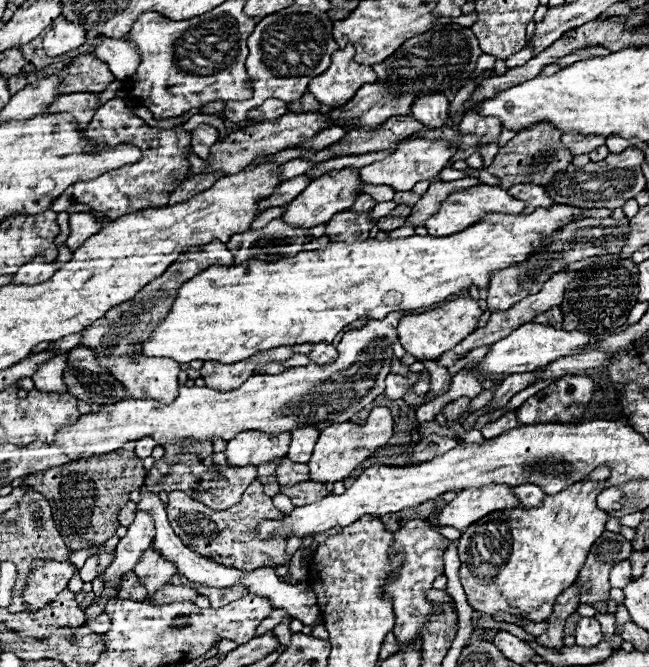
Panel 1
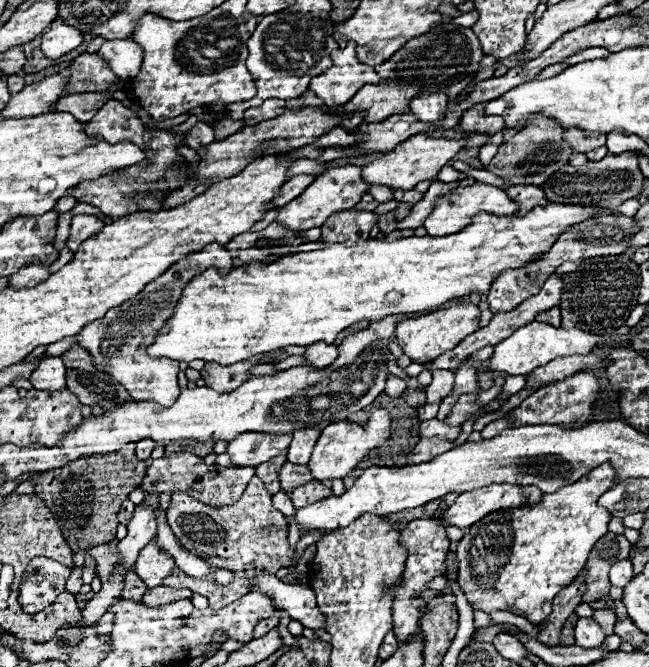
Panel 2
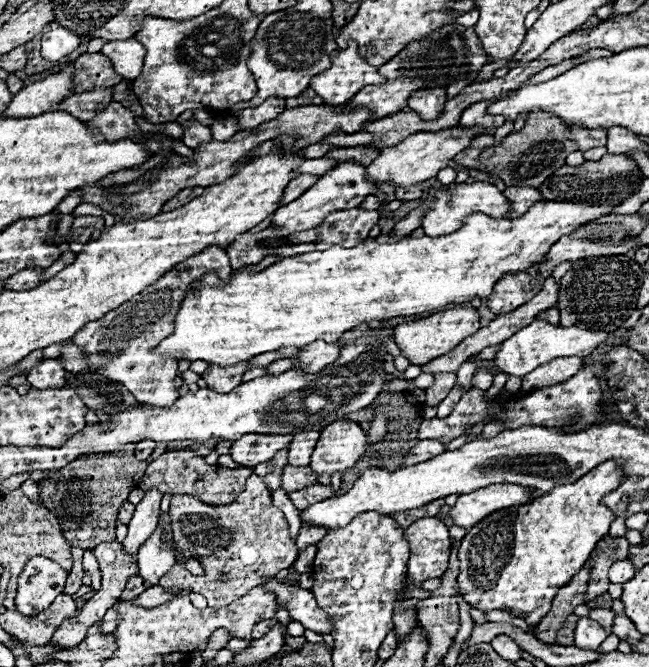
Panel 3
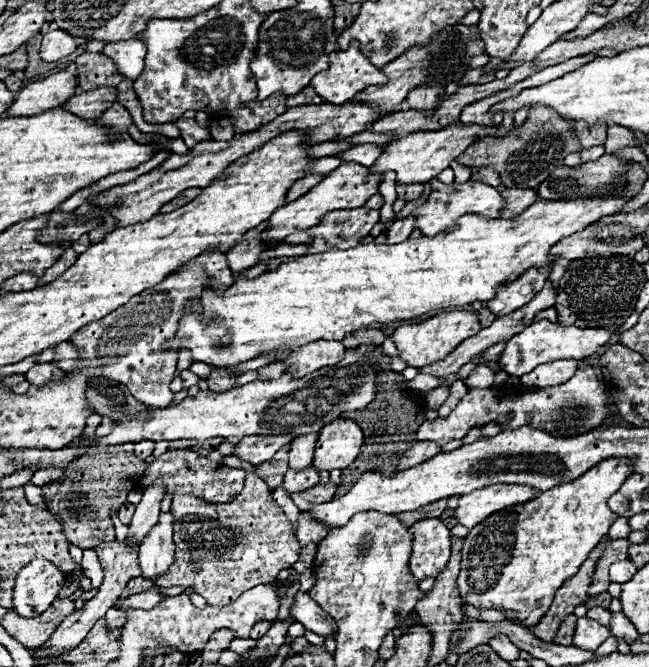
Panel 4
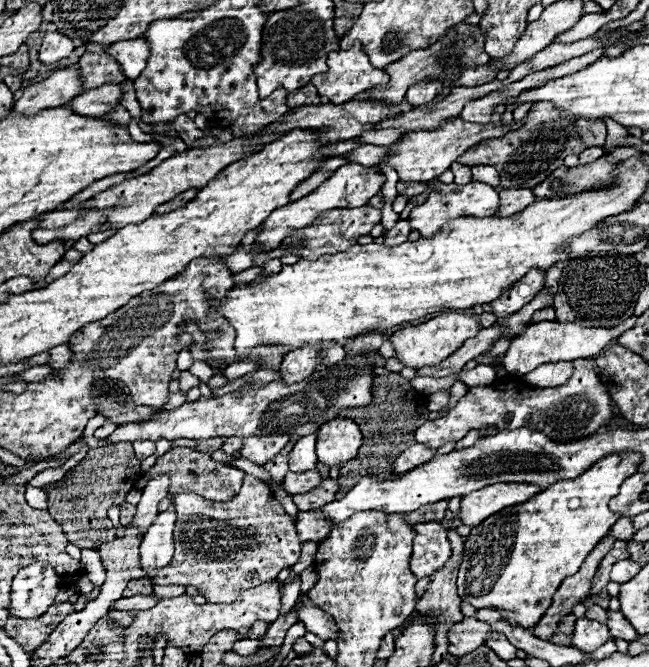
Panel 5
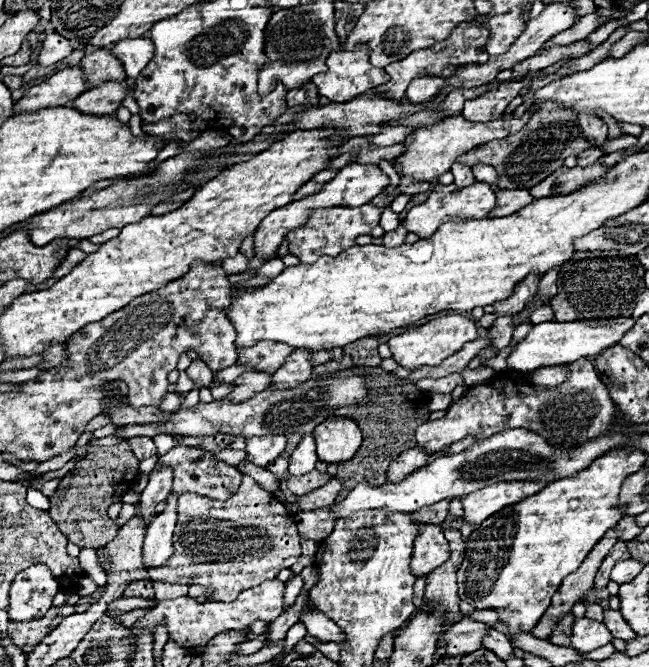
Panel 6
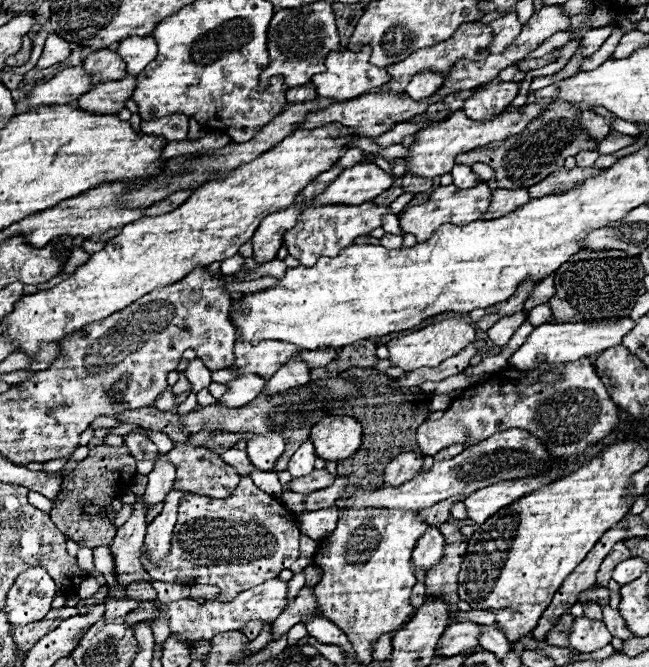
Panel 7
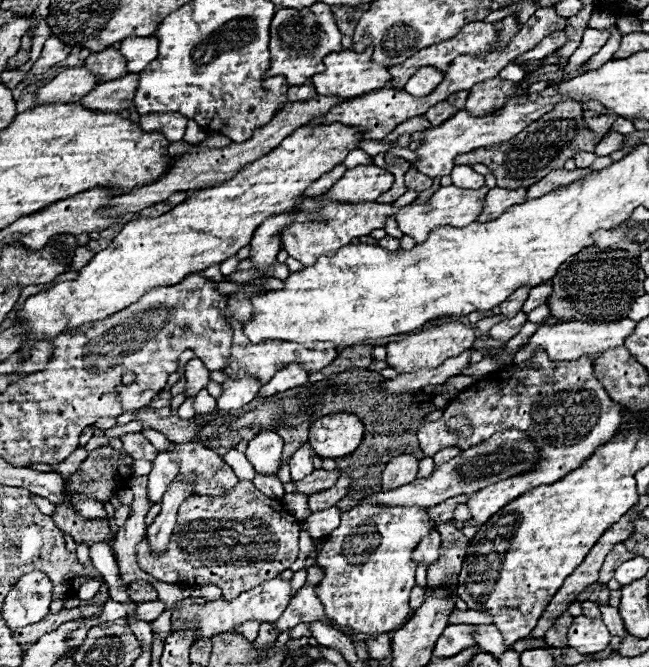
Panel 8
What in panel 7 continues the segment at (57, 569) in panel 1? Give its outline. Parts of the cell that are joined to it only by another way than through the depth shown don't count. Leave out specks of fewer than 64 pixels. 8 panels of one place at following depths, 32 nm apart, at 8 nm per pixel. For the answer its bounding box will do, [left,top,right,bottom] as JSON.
[6,568,56,624]

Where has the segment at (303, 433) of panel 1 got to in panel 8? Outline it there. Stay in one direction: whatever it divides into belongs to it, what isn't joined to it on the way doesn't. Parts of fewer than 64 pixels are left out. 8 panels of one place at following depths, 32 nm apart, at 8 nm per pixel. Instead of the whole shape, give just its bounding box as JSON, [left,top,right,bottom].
[290,444,314,480]

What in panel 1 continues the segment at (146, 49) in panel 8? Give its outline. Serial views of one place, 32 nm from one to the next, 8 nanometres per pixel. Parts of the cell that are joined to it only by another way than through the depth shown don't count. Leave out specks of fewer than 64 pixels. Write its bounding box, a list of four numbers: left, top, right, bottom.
[92,38,140,80]

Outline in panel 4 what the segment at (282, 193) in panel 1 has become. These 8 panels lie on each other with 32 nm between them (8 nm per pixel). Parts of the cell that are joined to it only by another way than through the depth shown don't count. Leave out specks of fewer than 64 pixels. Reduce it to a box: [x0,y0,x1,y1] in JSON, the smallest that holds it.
[286,174,326,200]

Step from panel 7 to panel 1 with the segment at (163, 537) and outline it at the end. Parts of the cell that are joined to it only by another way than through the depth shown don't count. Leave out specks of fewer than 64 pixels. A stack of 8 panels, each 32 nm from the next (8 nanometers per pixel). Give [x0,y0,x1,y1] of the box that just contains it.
[134,546,176,594]

